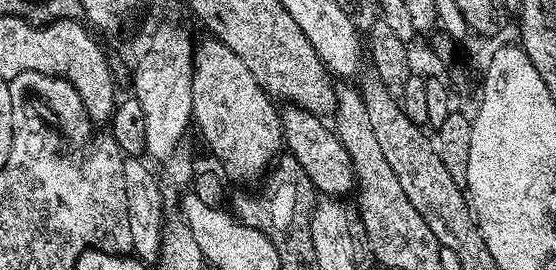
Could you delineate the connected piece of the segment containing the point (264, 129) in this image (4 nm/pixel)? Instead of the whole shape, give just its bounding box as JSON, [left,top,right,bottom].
[191,37,283,179]

